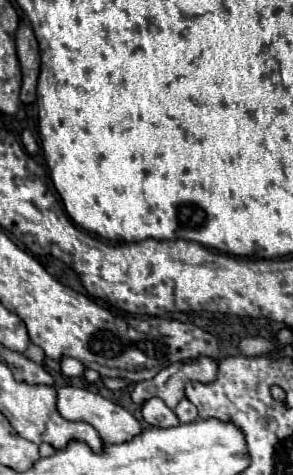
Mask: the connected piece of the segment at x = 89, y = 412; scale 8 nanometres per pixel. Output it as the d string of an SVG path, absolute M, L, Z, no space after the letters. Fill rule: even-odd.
M62 386L56 390L56 408L60 412L62 418L66 420L82 420L82 422L88 422L104 442L110 442L110 444L122 444L122 442L128 442L130 438L134 438L136 434L142 432L142 426L140 422L128 412L124 410L122 406L102 398L100 394L94 394L86 388L76 388L76 386Z

